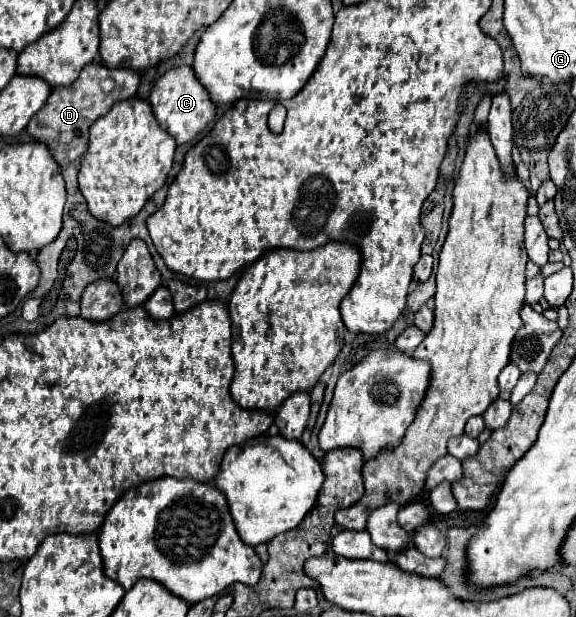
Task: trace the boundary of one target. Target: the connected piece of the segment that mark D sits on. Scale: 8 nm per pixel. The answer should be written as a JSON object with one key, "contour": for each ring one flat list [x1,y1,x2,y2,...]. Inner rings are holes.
{"contour":[[91,62,87,64,79,78,69,86,53,88,43,110,39,110,31,122,27,124,27,132,39,140,45,142,51,148,51,154,57,158,59,164,73,162,75,158,83,156,87,152,87,138,89,138,89,126,103,116,111,106,119,100,131,98,137,92,139,86,139,72,133,68,107,68,105,64],[103,80,113,80,111,90,103,88]]}

